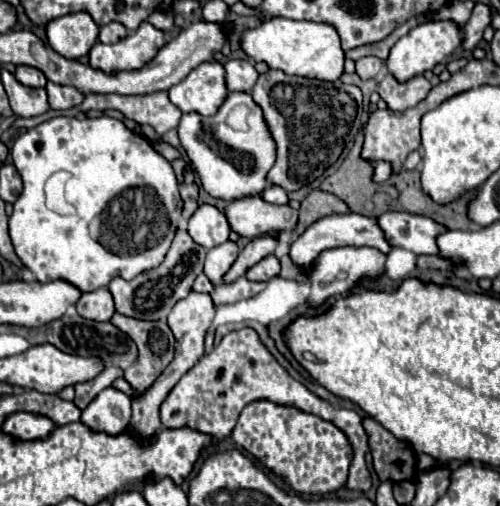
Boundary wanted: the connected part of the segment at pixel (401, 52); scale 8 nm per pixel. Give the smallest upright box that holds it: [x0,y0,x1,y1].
[386,21,462,81]

